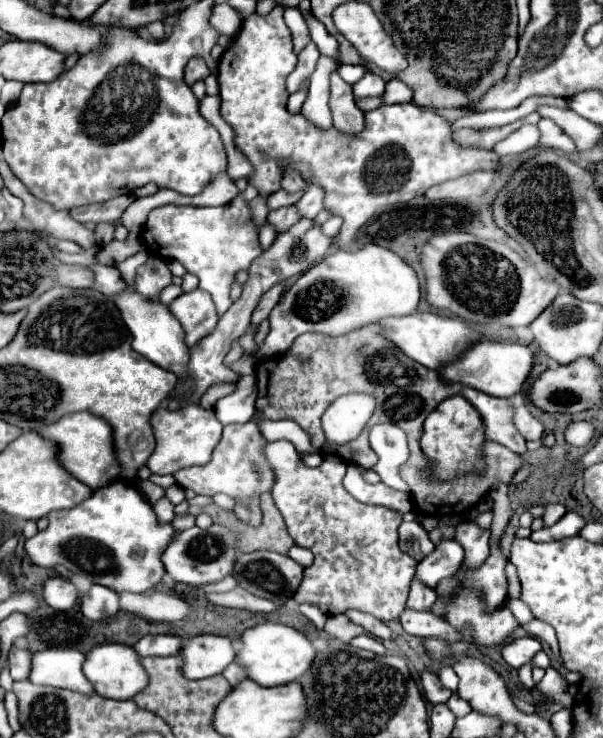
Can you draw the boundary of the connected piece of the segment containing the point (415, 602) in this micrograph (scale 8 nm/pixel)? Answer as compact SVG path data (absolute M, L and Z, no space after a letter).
M419 579L411 581L411 591L409 591L409 599L407 599L407 607L417 609L417 611L427 611L431 607L435 597L435 591L427 585L423 585Z

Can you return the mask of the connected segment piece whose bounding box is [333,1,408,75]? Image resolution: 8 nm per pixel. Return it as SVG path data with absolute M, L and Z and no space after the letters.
M347 1L347 3L341 3L335 13L333 13L333 21L335 21L335 27L337 31L357 49L357 53L361 55L361 59L365 59L367 63L379 67L381 71L385 73L391 73L391 75L397 75L401 73L403 69L407 69L408 61L406 55L401 55L395 47L393 47L393 41L383 33L383 27L377 19L377 15L367 3L359 3L359 1Z

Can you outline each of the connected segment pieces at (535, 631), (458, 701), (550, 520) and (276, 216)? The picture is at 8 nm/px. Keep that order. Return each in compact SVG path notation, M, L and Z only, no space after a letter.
M533 619L533 621L525 623L525 625L523 625L523 629L525 629L529 635L533 635L533 637L539 637L539 639L547 641L547 643L551 645L551 649L553 649L555 657L561 661L561 657L559 657L559 647L557 647L557 637L555 637L555 631L553 631L553 627L551 627L549 623L539 621L539 619Z
M453 693L453 695L451 695L451 699L447 701L447 707L455 713L455 717L465 717L467 713L471 713L469 703L465 703L457 693Z
M549 503L549 505L547 505L547 509L545 509L545 515L543 515L543 521L545 521L545 525L549 527L549 525L557 523L557 521L559 521L565 513L567 513L565 505L559 505L559 503Z
M289 205L289 207L279 207L279 209L273 209L267 217L269 223L273 223L277 227L277 231L285 231L285 227L297 223L297 217L299 217L299 211L295 205Z

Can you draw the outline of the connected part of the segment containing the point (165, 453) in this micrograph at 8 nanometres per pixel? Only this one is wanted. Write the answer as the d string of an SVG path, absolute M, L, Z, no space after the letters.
M187 405L179 411L167 411L165 407L159 407L159 411L155 411L151 419L151 425L155 431L157 447L147 461L147 467L157 475L175 473L181 467L205 465L211 459L213 447L219 443L223 431L223 425L215 417L215 411L203 409L199 405Z

